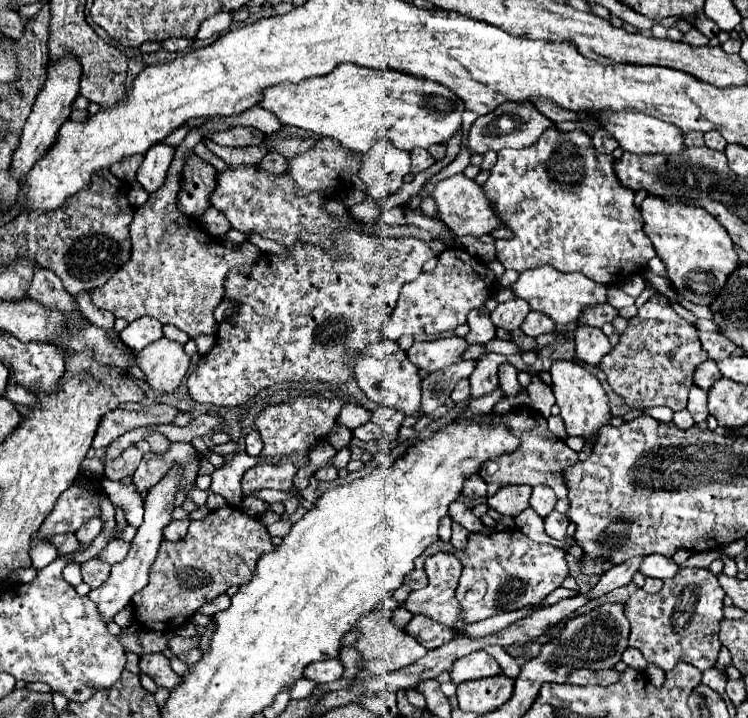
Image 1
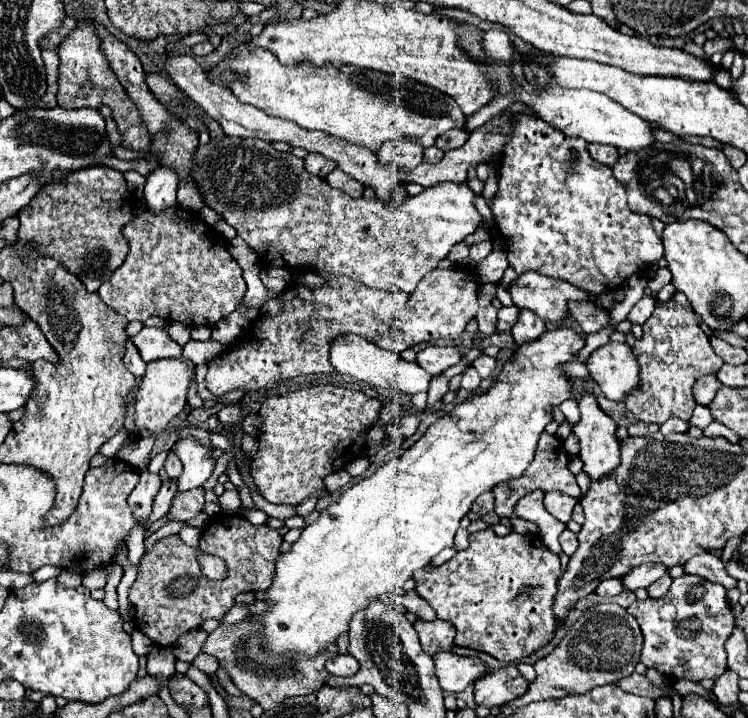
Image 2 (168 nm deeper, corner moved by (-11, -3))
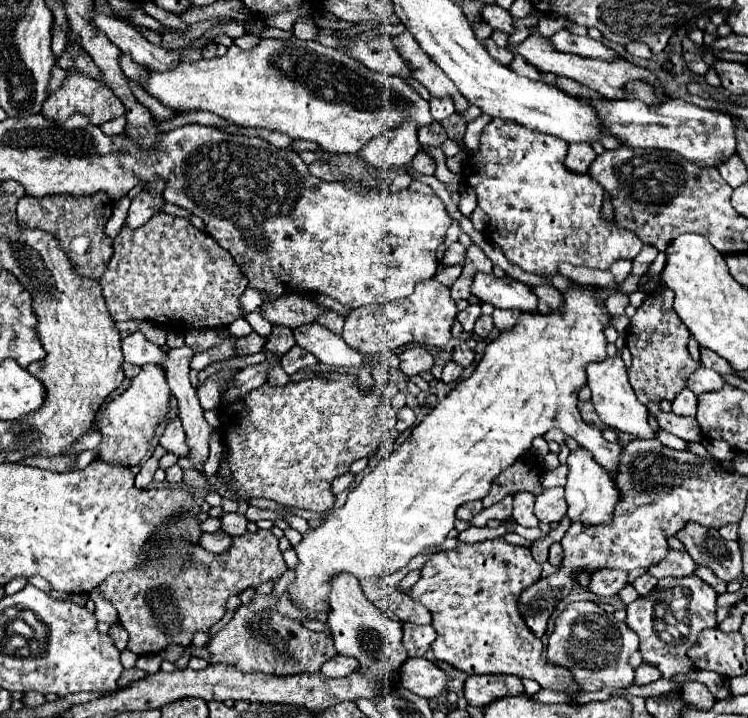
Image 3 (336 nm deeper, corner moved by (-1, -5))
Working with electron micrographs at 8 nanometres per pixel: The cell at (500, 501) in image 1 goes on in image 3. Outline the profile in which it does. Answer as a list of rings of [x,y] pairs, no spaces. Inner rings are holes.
[[[527,491],[515,495],[513,519],[523,527],[537,527],[539,525],[539,519],[533,513],[533,501],[535,501],[535,495],[527,493]]]

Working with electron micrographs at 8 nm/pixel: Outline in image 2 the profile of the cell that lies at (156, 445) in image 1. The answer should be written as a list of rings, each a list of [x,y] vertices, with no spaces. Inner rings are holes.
[[[169,451],[169,457],[167,457],[167,461],[165,461],[163,469],[165,469],[165,473],[167,473],[171,479],[177,479],[177,477],[181,475],[183,465],[181,465],[179,457],[175,457],[175,451]]]

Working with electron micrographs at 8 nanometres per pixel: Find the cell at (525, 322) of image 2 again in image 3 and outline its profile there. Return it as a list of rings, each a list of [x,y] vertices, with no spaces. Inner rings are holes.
[[[495,309],[491,317],[499,331],[507,331],[519,321],[519,315],[521,315],[519,309]]]

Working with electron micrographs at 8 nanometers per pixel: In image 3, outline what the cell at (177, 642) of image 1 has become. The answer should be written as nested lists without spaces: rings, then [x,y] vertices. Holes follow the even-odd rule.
[[[273,593],[257,595],[249,605],[241,605],[233,619],[211,639],[211,663],[227,663],[243,673],[263,671],[269,675],[297,675],[315,673],[321,665],[337,655],[333,637],[327,633],[315,633],[303,627],[299,621],[289,619],[277,611],[277,601]]]

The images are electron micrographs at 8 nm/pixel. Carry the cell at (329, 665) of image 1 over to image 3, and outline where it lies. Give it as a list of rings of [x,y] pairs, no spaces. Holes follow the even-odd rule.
[[[337,655],[333,657],[329,663],[323,665],[321,673],[329,675],[329,677],[347,677],[349,673],[353,673],[359,667],[357,659],[353,657],[345,657],[345,655]]]

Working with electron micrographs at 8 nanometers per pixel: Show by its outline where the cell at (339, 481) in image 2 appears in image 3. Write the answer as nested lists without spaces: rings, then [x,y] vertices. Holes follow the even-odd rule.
[[[345,473],[345,475],[341,475],[341,477],[337,477],[337,479],[333,481],[333,485],[331,485],[331,491],[337,495],[337,493],[341,493],[341,491],[349,489],[353,481],[355,481],[355,475],[353,475],[353,473]]]

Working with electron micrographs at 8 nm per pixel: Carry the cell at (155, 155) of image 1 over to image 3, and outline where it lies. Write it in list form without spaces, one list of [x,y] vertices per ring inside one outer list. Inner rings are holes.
[[[141,191],[133,201],[131,201],[131,207],[129,207],[129,215],[125,219],[125,227],[129,229],[139,229],[143,227],[157,211],[159,207],[163,205],[163,197],[155,197],[153,193],[147,193],[147,191]]]

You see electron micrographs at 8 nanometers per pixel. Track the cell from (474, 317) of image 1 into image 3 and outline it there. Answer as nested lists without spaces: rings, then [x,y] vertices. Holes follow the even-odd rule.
[[[469,305],[467,309],[459,311],[457,321],[463,325],[463,331],[471,333],[471,331],[473,331],[473,325],[475,325],[475,321],[477,321],[479,315],[481,315],[481,307],[479,307],[479,305]]]

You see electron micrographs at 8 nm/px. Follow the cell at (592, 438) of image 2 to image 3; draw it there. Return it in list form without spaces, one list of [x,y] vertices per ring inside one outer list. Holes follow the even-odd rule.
[[[583,447],[569,455],[567,465],[569,477],[565,485],[565,499],[569,505],[567,517],[571,519],[571,523],[583,523],[585,527],[609,525],[609,521],[613,521],[613,511],[617,505],[617,487],[613,485],[611,477],[603,471],[599,463],[593,461],[593,455],[589,455],[589,451]]]

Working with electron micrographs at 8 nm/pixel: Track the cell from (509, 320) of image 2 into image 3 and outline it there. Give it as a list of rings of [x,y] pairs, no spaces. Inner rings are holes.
[[[481,315],[481,317],[477,319],[477,325],[473,327],[473,335],[477,335],[477,337],[487,337],[487,335],[491,333],[491,329],[493,329],[493,319],[491,319],[489,315]]]

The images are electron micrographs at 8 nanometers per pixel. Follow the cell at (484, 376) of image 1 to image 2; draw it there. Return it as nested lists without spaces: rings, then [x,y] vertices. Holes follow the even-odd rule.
[[[483,353],[481,357],[477,357],[471,365],[479,371],[479,375],[481,375],[483,379],[493,377],[493,375],[495,375],[495,367],[497,367],[495,359],[493,359],[493,357],[489,357],[489,355],[485,355],[485,353]]]

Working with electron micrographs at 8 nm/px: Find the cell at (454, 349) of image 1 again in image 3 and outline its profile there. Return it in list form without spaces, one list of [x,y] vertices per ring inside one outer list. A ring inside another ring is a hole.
[[[411,347],[411,349],[405,349],[401,355],[399,355],[399,369],[405,373],[405,375],[419,375],[421,371],[429,371],[431,365],[433,365],[433,357],[431,353],[425,349],[425,347]]]

